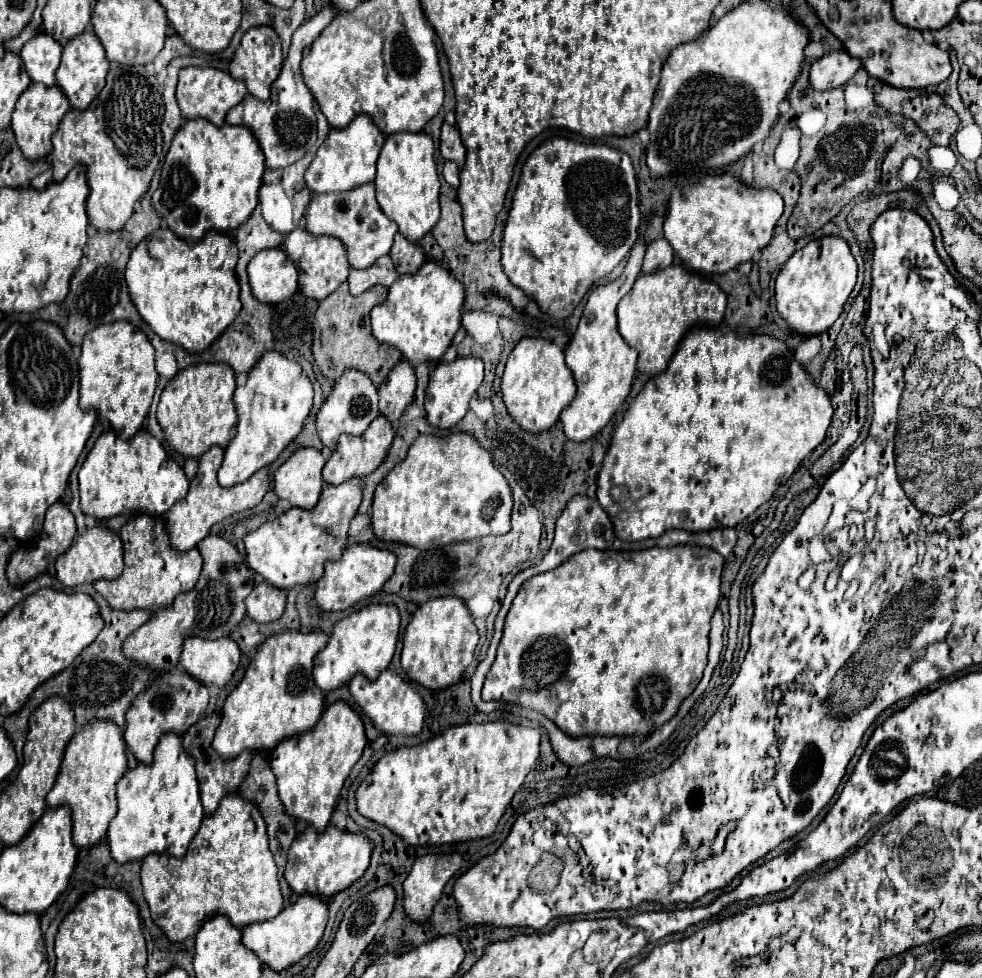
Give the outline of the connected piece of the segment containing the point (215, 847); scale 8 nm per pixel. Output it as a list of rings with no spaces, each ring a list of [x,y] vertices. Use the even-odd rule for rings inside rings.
[[[229,794],[213,816],[205,816],[183,858],[149,854],[141,864],[141,884],[153,922],[171,942],[195,936],[215,914],[223,914],[235,928],[275,918],[283,910],[277,866],[267,842],[265,820],[255,804]]]

